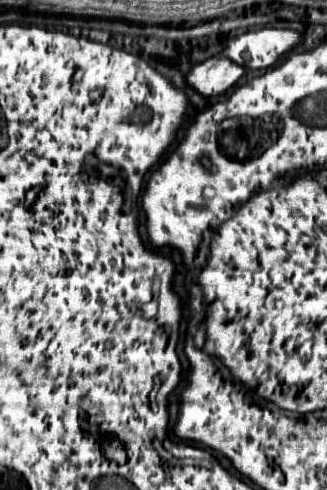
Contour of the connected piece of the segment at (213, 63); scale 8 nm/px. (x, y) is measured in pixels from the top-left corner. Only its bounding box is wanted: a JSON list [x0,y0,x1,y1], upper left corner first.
[187,58,245,96]

